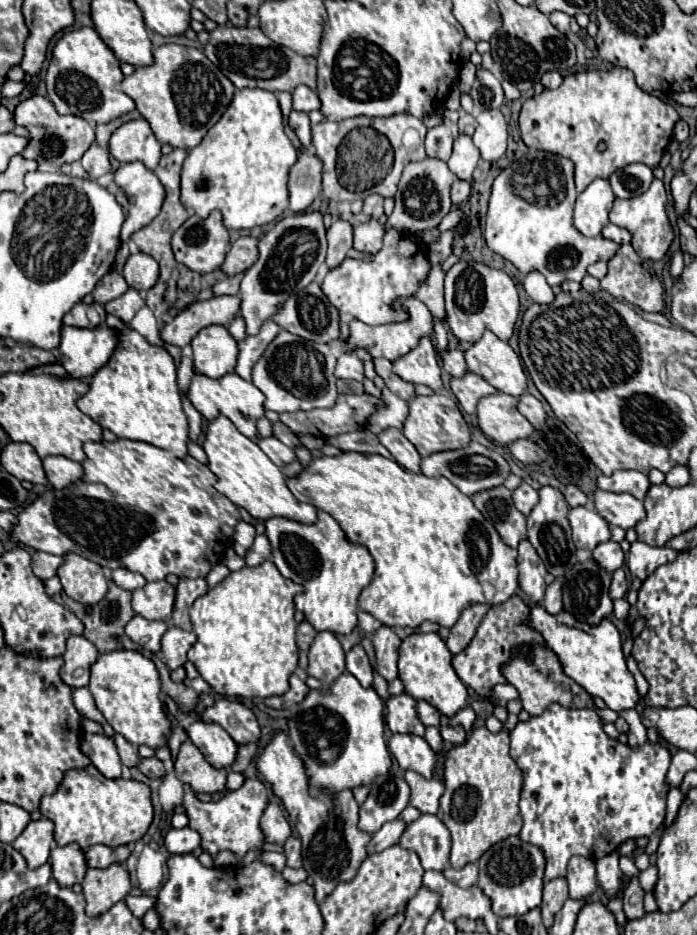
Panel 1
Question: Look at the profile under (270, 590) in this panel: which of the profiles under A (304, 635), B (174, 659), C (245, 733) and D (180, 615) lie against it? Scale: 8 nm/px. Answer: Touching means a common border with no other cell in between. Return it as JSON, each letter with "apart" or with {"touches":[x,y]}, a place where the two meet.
{"A":{"touches":[295,636]},"B":{"touches":[192,645]},"C":{"touches":[231,698]},"D":{"touches":[191,604]}}

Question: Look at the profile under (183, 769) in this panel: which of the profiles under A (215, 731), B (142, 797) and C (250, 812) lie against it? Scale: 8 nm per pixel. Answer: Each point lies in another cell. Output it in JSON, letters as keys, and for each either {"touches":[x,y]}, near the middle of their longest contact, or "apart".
{"A":{"touches":[205,756]},"B":"apart","C":{"touches":[190,788]}}

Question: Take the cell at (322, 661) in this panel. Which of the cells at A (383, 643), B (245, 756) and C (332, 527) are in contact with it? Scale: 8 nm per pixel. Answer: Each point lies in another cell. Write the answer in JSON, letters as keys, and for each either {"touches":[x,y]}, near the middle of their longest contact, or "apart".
{"A":"apart","B":"apart","C":{"touches":[328,630]}}

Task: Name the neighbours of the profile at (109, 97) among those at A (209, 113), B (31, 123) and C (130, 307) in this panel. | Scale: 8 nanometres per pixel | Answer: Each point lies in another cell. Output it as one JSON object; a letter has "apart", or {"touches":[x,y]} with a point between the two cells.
{"A":{"touches":[126,93]},"B":{"touches":[69,113]},"C":"apart"}

